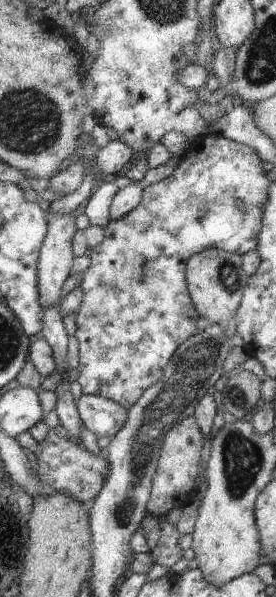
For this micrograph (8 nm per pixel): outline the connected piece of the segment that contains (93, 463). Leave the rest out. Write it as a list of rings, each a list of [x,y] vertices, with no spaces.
[[[61,425],[50,429],[47,441],[39,444],[40,453],[37,453],[37,475],[46,486],[51,486],[57,492],[67,492],[77,501],[91,507],[96,502],[100,491],[105,487],[106,479],[110,474],[110,461],[107,459],[104,443],[101,442],[101,455],[94,455],[80,444]]]

